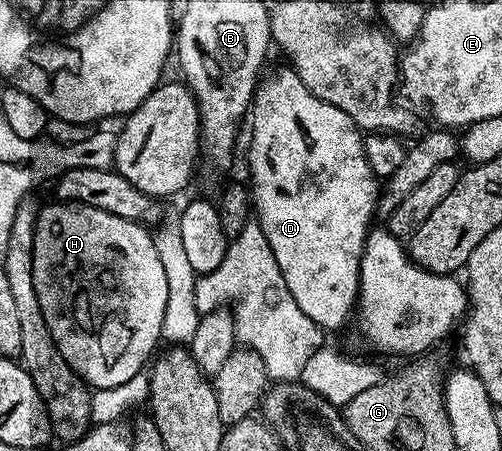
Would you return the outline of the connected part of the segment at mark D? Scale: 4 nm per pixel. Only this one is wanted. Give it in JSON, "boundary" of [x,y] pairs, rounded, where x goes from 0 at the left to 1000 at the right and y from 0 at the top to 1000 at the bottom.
{"boundary":[[[568,151],[556,164],[532,162],[514,184],[514,195],[506,204],[506,224],[494,246],[494,279],[498,271],[498,404],[496,419],[502,424],[502,466],[510,477],[510,488],[518,506],[526,506],[526,523],[534,523],[534,541],[542,550],[542,568],[550,568],[550,585],[558,585],[558,603],[574,630],[574,647],[598,674],[598,692],[614,701],[643,734],[657,736],[671,723],[681,723],[689,712],[699,712],[709,687],[713,667],[713,623],[717,621],[717,576],[725,570],[721,552],[729,539],[729,523],[739,508],[737,481],[757,448],[757,404],[745,392],[741,373],[729,353],[725,337],[723,290],[705,273],[701,257],[629,213],[598,177],[598,169],[582,151]]]}

